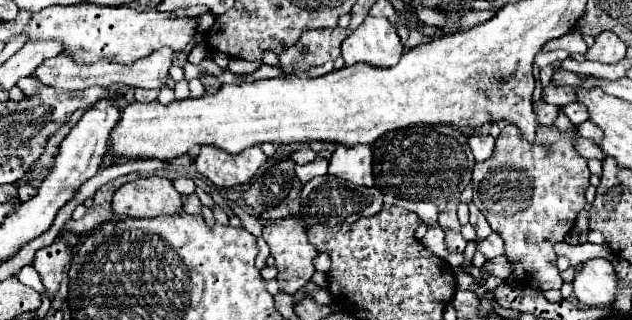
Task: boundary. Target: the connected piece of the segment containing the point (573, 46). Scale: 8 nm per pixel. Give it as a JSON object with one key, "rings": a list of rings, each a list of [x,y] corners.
{"rings":[[[575,28],[564,36],[546,43],[543,50],[551,51],[556,48],[563,48],[565,50],[568,50],[570,56],[572,56],[573,58],[573,54],[575,54],[576,52],[586,52],[588,46],[584,42],[583,34],[579,29]]]}

